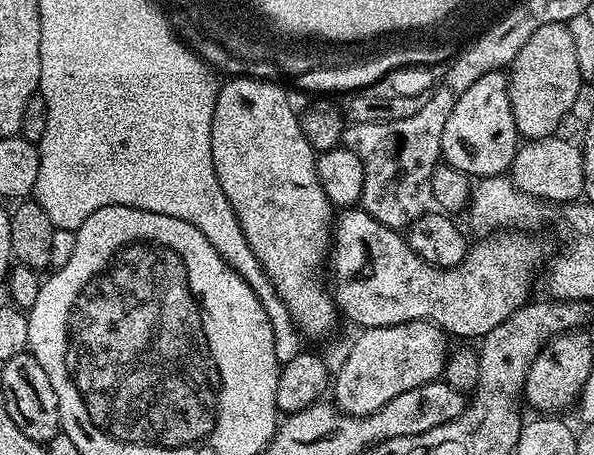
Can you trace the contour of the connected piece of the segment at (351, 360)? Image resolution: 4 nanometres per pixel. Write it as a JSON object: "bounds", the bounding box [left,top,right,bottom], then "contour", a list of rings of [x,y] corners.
{"bounds":[333,320,449,416],"contour":[[[414,320],[393,326],[380,328],[363,328],[360,336],[356,338],[355,345],[347,352],[339,373],[333,376],[333,392],[335,388],[334,403],[339,411],[346,412],[349,416],[370,416],[373,412],[380,412],[397,394],[405,394],[422,384],[429,384],[440,379],[443,368],[447,365],[449,347],[447,348],[448,333],[442,328],[432,324],[429,320]]]}

